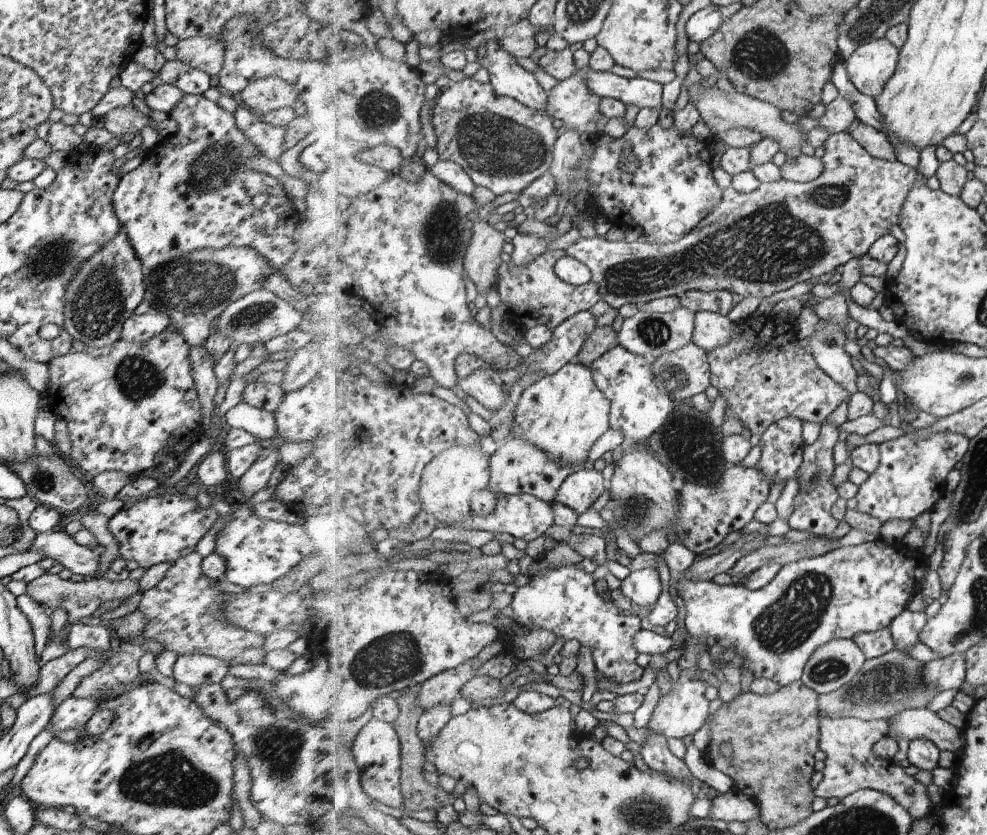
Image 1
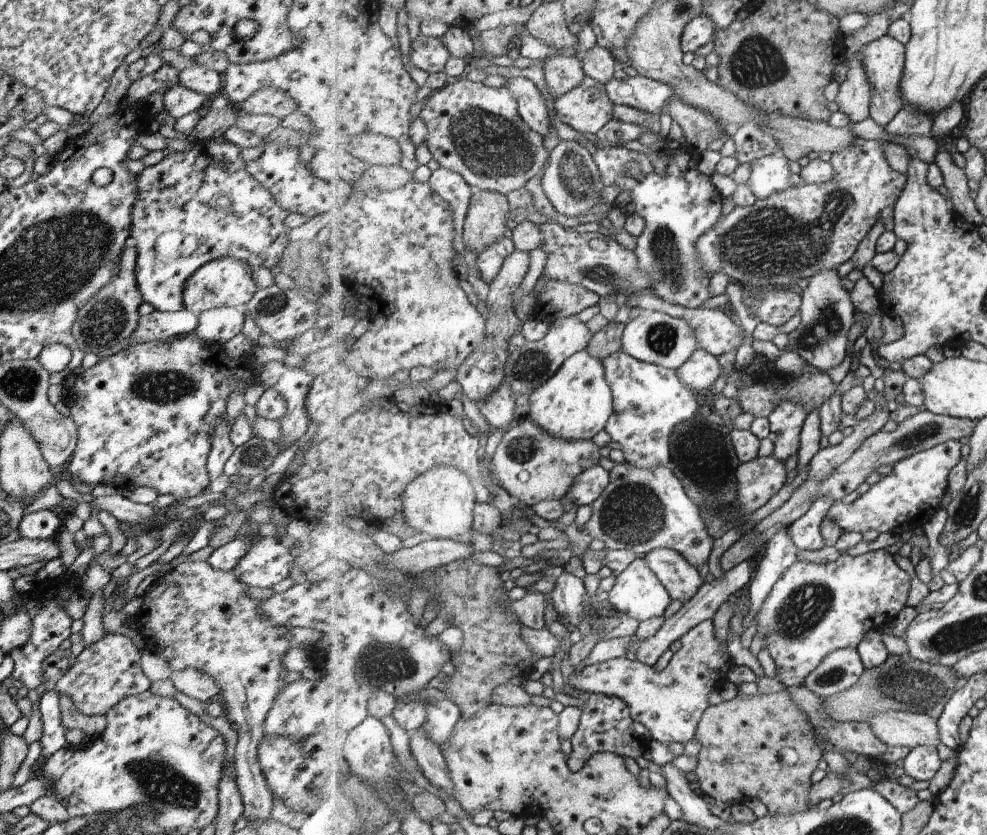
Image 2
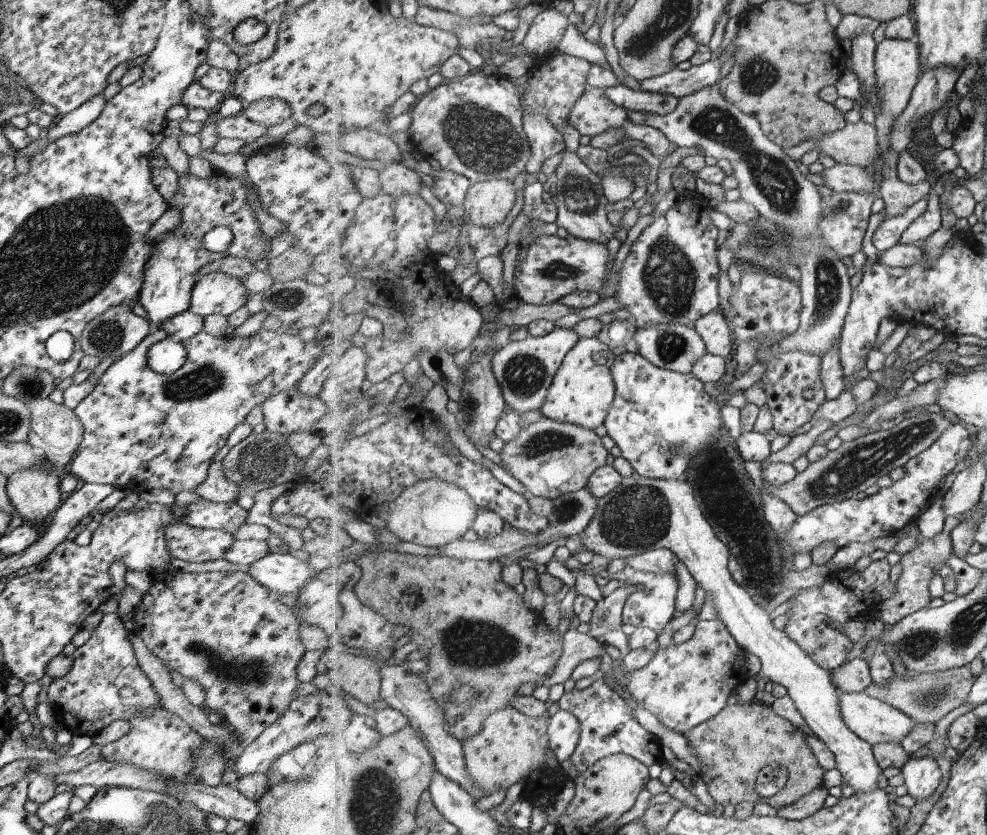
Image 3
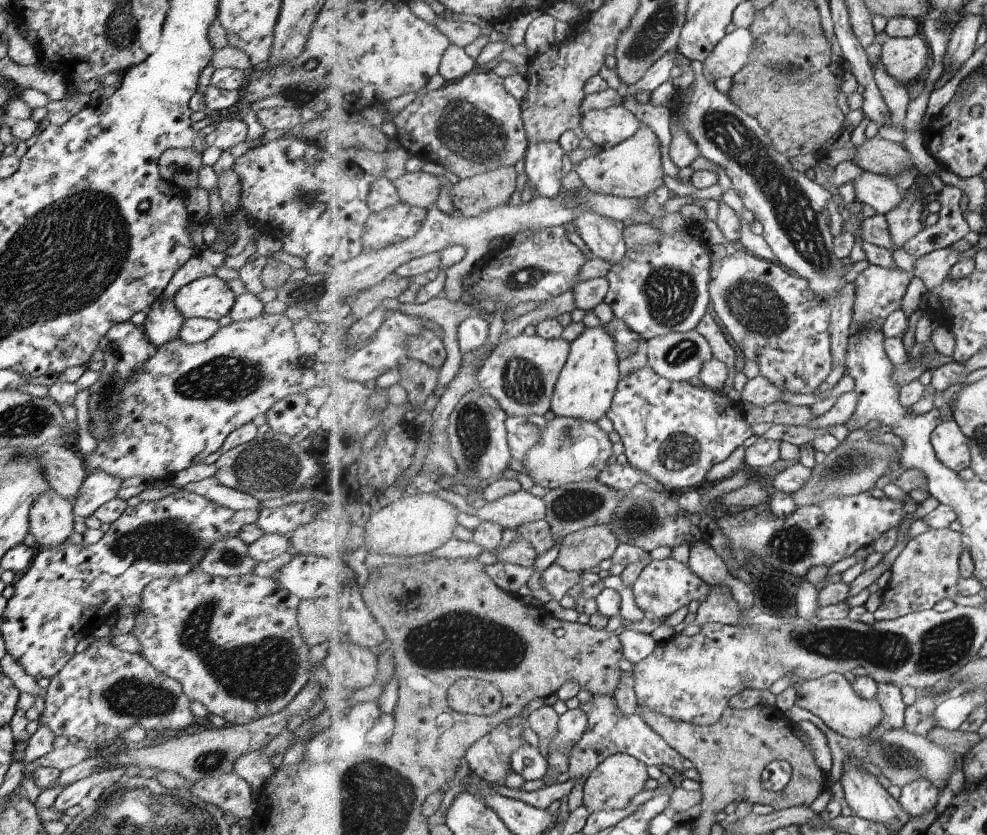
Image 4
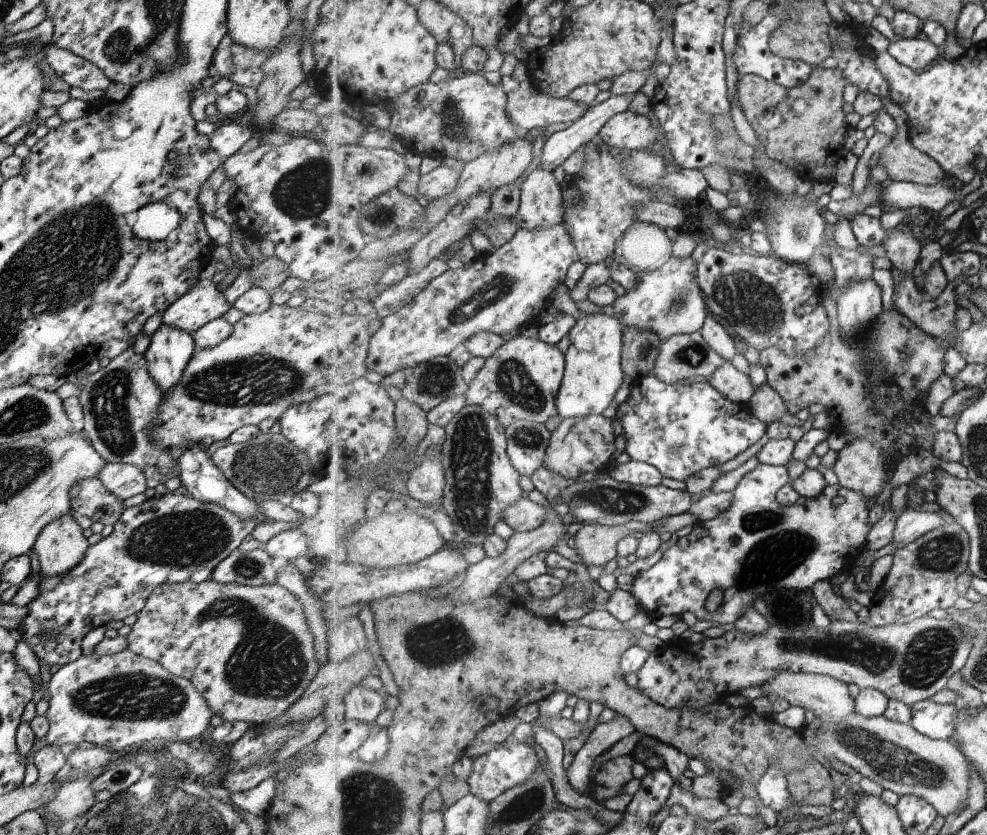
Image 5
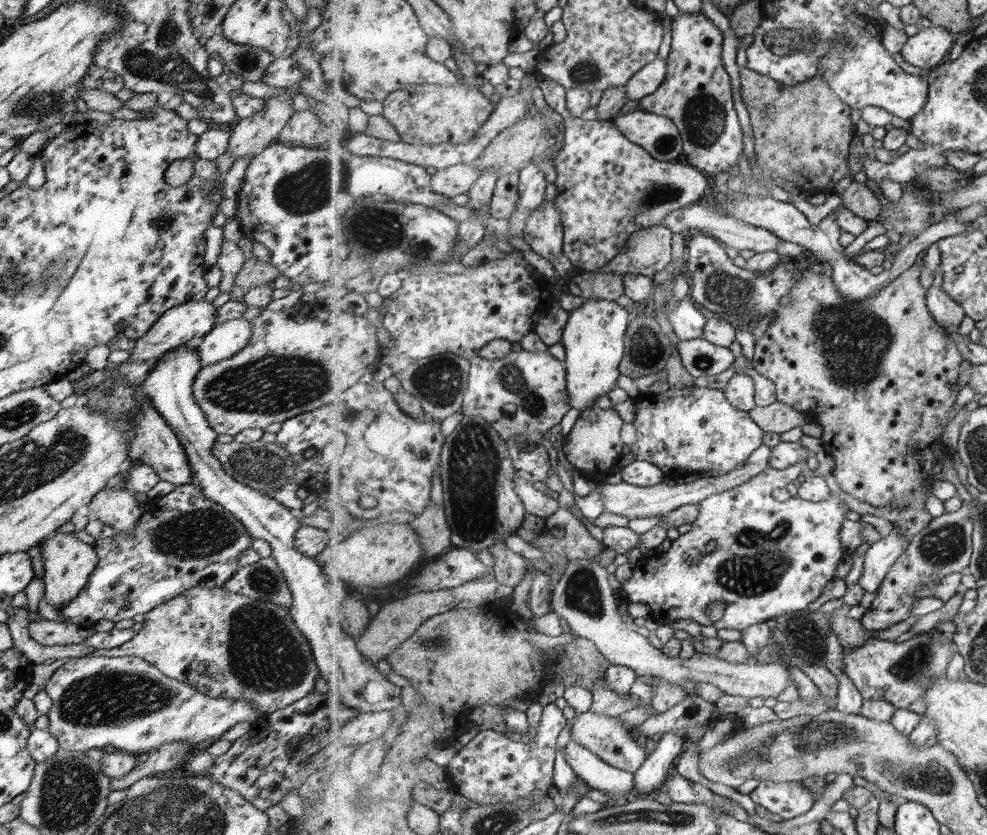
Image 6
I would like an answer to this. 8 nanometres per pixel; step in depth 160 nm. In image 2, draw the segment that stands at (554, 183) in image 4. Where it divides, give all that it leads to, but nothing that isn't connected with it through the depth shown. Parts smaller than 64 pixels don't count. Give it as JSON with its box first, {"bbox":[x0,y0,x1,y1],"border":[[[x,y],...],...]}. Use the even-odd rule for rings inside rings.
{"bbox":[504,78,553,136],"border":[[[508,78],[504,85],[513,92],[513,96],[517,98],[519,106],[519,114],[523,120],[527,122],[529,128],[533,128],[535,132],[539,132],[541,136],[549,134],[549,128],[553,123],[553,117],[547,108],[547,102],[541,94],[541,90],[537,88],[537,84],[529,78]]]}

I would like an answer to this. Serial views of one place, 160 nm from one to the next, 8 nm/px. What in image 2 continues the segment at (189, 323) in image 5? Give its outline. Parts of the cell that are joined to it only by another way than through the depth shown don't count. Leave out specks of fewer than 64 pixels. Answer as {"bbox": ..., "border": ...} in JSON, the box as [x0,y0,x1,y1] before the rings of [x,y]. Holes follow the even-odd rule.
{"bbox":[182,257,256,315],"border":[[[223,257],[213,259],[195,269],[182,286],[182,308],[194,315],[214,308],[241,307],[256,291],[255,283],[251,279],[249,264],[243,259]]]}

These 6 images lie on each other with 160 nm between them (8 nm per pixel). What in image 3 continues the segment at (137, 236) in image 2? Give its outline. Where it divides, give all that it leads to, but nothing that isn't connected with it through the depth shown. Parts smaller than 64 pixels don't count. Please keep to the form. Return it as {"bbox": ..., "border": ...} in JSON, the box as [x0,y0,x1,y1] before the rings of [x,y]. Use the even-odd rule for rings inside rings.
{"bbox":[138,172,270,329],"border":[[[212,172],[209,178],[202,180],[195,176],[185,174],[177,175],[177,190],[173,194],[173,198],[168,202],[168,208],[171,210],[179,210],[179,216],[181,216],[181,224],[179,228],[167,232],[167,234],[159,237],[155,241],[155,246],[151,248],[149,252],[149,258],[145,260],[143,264],[143,282],[141,282],[141,288],[139,288],[139,300],[138,303],[143,307],[146,312],[148,324],[153,323],[158,329],[161,324],[165,324],[167,318],[171,316],[177,316],[181,312],[187,311],[189,307],[190,291],[195,284],[195,274],[201,266],[213,262],[221,256],[231,256],[237,258],[244,258],[251,262],[255,260],[265,259],[267,252],[270,250],[267,238],[263,238],[263,234],[259,232],[259,223],[253,216],[253,210],[251,206],[247,205],[247,188],[241,180],[237,180],[235,176],[229,176],[223,172]],[[217,226],[227,226],[231,230],[231,244],[225,254],[219,254],[215,252],[209,252],[203,246],[201,238],[209,230],[216,228]]]}

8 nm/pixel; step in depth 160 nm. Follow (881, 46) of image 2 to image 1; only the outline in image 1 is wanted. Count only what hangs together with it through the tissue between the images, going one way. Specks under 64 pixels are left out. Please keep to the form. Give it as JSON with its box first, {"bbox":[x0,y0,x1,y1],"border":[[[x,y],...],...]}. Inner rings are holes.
{"bbox":[846,37,900,100],"border":[[[886,37],[857,48],[846,60],[847,73],[859,92],[877,100],[893,78],[900,60],[900,49]]]}

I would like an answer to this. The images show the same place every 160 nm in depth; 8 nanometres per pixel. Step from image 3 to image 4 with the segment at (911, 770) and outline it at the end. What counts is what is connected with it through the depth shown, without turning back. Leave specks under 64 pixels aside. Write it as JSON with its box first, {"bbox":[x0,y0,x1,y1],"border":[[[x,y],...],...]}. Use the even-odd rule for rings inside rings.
{"bbox":[898,778,940,817],"border":[[[917,778],[915,782],[902,788],[898,802],[909,815],[915,817],[937,805],[939,792],[940,788],[937,788],[929,778]]]}

